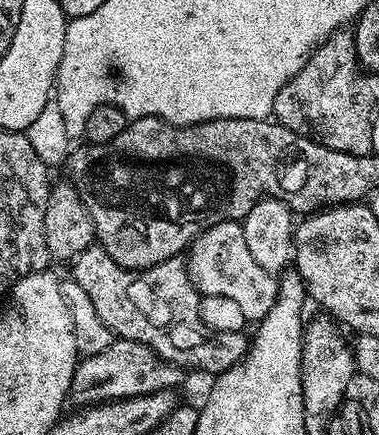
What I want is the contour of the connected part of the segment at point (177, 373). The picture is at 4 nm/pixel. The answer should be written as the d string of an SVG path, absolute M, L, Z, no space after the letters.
M115 339L109 344L107 351L99 351L99 355L81 357L78 360L75 375L71 379L68 400L72 404L74 401L77 407L90 407L118 398L159 392L160 389L176 390L181 376L183 370L180 365L170 365L151 347L138 341Z

